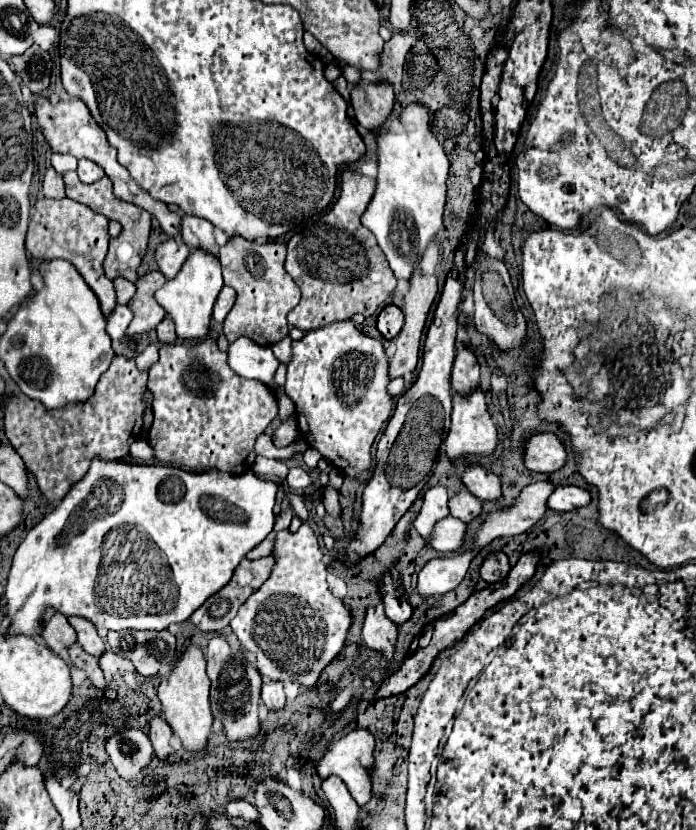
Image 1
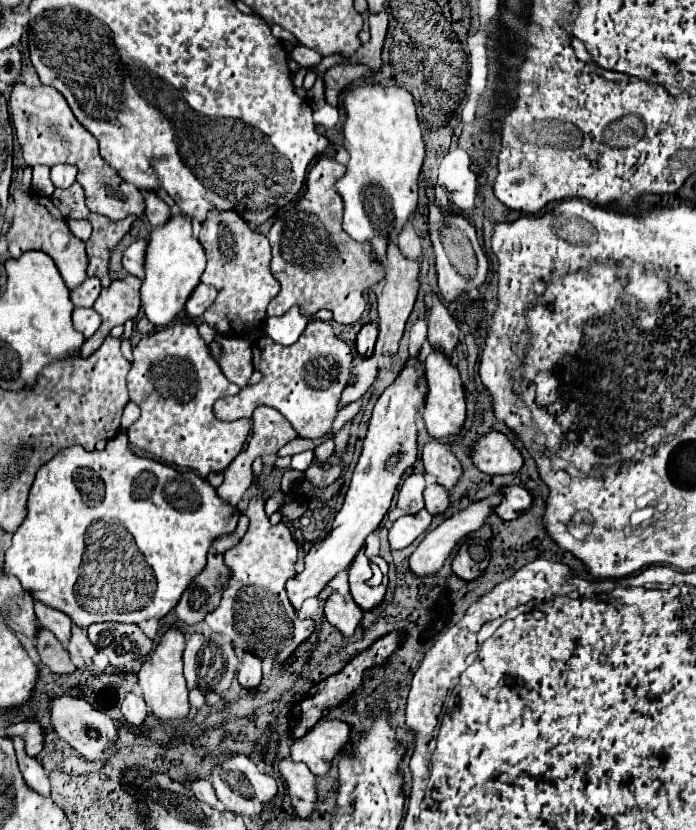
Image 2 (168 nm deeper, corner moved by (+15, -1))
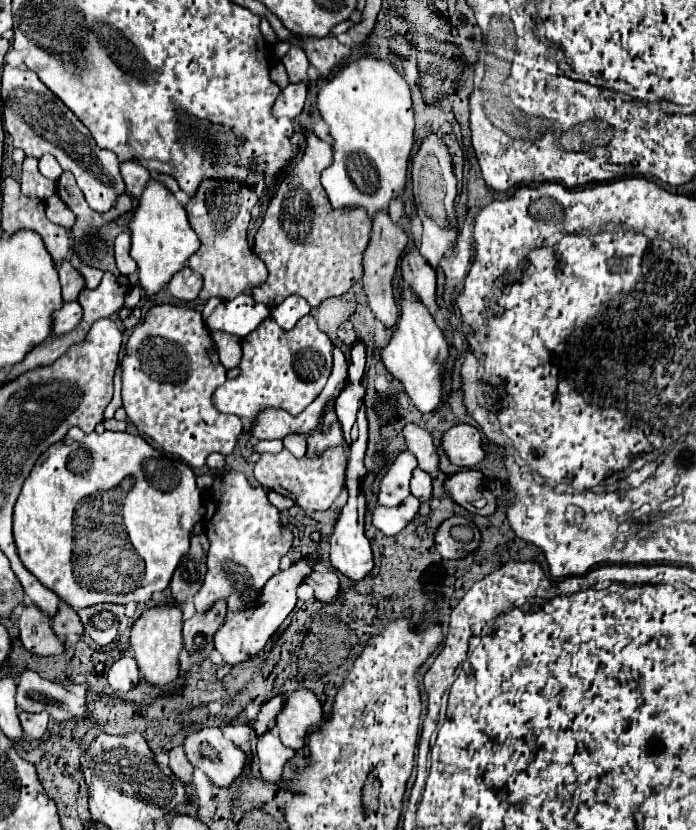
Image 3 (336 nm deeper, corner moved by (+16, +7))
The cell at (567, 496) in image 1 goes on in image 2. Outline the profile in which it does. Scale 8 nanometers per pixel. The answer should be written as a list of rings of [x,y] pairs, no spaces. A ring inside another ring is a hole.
[[[509,485],[501,491],[505,495],[503,503],[495,509],[495,513],[509,521],[509,519],[517,519],[519,515],[523,515],[531,505],[533,505],[533,495],[523,489],[523,487],[517,487],[517,485]]]

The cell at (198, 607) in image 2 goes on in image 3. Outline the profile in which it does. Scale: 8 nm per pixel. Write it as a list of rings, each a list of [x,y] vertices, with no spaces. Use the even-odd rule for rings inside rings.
[[[192,533],[190,535],[190,549],[180,559],[174,575],[172,575],[172,597],[176,603],[184,603],[188,597],[194,597],[200,589],[206,573],[206,545],[208,539],[204,533]]]

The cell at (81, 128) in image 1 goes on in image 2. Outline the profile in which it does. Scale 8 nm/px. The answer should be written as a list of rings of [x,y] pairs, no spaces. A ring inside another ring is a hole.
[[[17,83],[13,87],[11,99],[9,99],[9,113],[13,115],[13,129],[17,135],[17,141],[23,151],[23,159],[29,167],[35,165],[47,165],[53,167],[57,163],[71,163],[79,167],[77,181],[85,189],[87,207],[95,213],[107,215],[109,219],[125,219],[127,215],[145,215],[145,197],[143,193],[125,183],[99,155],[97,139],[75,119],[75,115],[69,111],[69,105],[65,103],[65,97],[61,97],[53,87],[35,87],[29,89],[23,83]]]

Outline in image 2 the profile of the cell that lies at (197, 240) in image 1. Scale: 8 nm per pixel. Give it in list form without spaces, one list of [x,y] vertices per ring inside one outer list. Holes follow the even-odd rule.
[[[147,191],[145,193],[145,215],[147,215],[147,221],[153,225],[153,227],[159,227],[159,225],[165,225],[171,217],[173,217],[173,211],[167,203],[163,203],[153,191]]]

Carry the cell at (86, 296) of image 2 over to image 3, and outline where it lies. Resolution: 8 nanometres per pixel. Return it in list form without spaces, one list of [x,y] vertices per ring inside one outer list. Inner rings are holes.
[[[70,261],[60,263],[58,277],[60,277],[60,285],[62,285],[64,303],[74,301],[78,297],[78,293],[84,289],[84,277],[70,265]]]

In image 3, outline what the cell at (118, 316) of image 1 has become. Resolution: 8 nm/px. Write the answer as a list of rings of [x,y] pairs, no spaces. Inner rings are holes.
[[[70,301],[70,303],[66,303],[62,307],[62,311],[56,311],[56,315],[52,315],[52,319],[54,319],[52,333],[56,333],[56,335],[68,333],[68,331],[72,331],[80,323],[82,307],[76,301]]]

